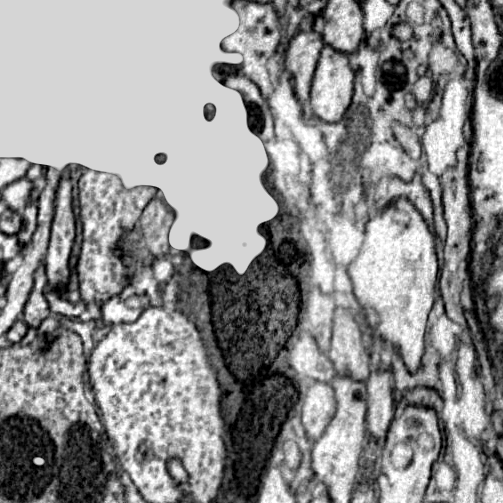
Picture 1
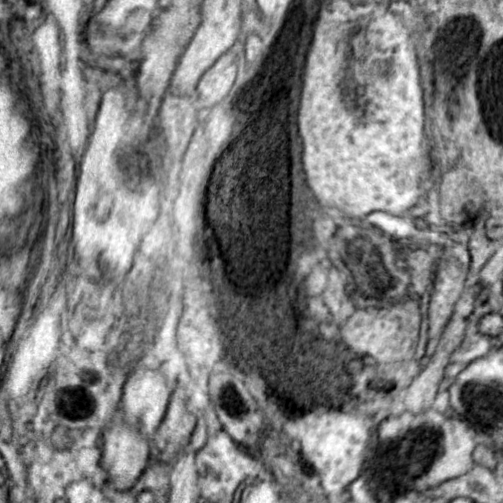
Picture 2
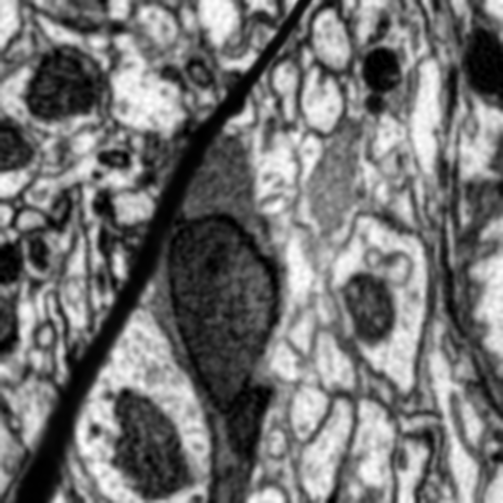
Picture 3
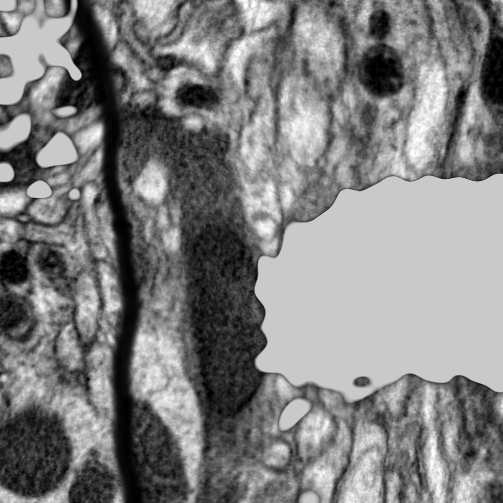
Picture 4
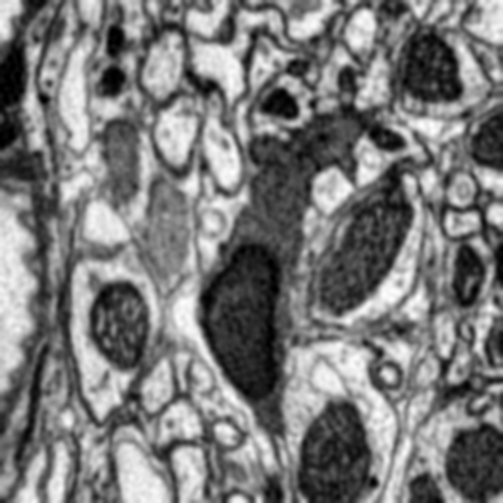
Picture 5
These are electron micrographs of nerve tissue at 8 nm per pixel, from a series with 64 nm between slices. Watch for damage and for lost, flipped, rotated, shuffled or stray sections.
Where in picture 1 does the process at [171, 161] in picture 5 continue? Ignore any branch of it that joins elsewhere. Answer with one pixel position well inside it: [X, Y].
[331, 89]

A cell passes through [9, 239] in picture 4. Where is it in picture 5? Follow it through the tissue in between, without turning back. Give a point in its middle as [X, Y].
[499, 215]

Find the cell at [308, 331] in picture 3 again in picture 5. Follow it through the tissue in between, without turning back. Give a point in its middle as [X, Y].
[183, 358]

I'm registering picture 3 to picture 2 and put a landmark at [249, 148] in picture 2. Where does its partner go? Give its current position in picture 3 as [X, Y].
[236, 342]

